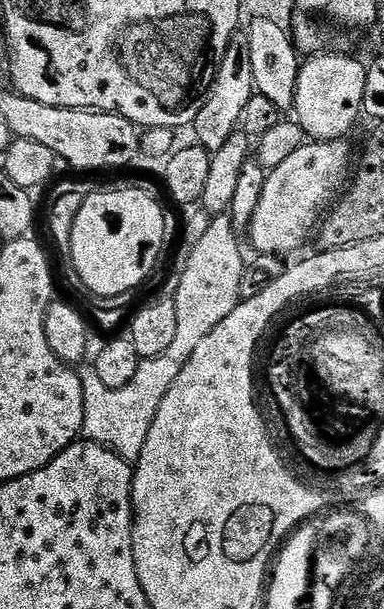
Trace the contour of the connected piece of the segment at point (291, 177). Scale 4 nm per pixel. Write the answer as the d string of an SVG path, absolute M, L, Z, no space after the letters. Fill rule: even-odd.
M346 138L307 142L300 146L300 150L295 150L285 162L280 162L280 166L269 169L264 182L264 190L260 194L260 202L248 225L250 244L255 248L253 250L255 253L285 257L287 255L286 252L296 251L309 238L310 231L312 231L312 236L315 229L319 227L320 217L335 203L340 189L347 183L348 177L351 175L350 142Z

